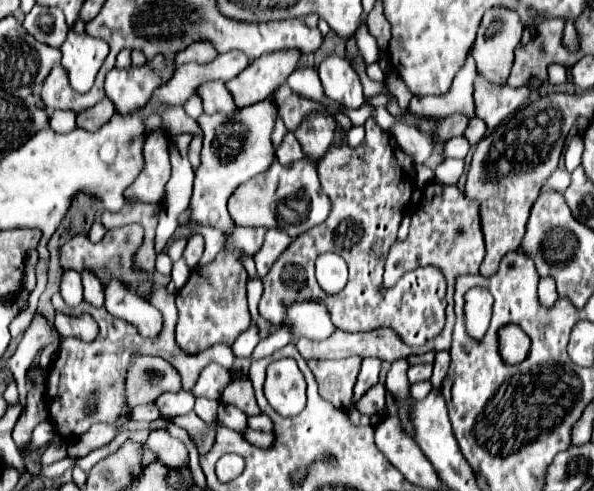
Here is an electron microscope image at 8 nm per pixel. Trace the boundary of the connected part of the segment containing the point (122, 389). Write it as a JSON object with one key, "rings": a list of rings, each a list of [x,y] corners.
{"rings":[[[152,282],[150,292],[148,292],[148,302],[154,304],[164,318],[164,326],[158,334],[158,338],[142,338],[134,326],[128,322],[122,322],[120,318],[114,318],[104,306],[96,308],[88,302],[80,302],[76,308],[70,308],[60,292],[54,296],[54,306],[62,312],[70,314],[80,314],[88,312],[94,316],[94,320],[100,326],[100,334],[92,344],[86,344],[78,338],[62,338],[62,346],[58,352],[58,358],[54,360],[54,366],[50,366],[48,378],[46,378],[46,396],[48,396],[48,410],[50,418],[54,422],[56,432],[64,440],[74,440],[82,436],[92,424],[104,422],[112,424],[122,418],[122,414],[128,412],[126,406],[126,366],[130,366],[130,358],[134,354],[150,354],[150,356],[160,356],[180,372],[180,378],[184,380],[184,390],[190,392],[202,372],[202,368],[210,362],[218,362],[224,368],[232,368],[234,364],[234,354],[230,346],[212,346],[210,350],[198,352],[198,354],[186,354],[180,350],[180,346],[174,342],[174,326],[176,326],[176,304],[174,304],[174,294],[166,292],[166,286],[158,286]]]}

